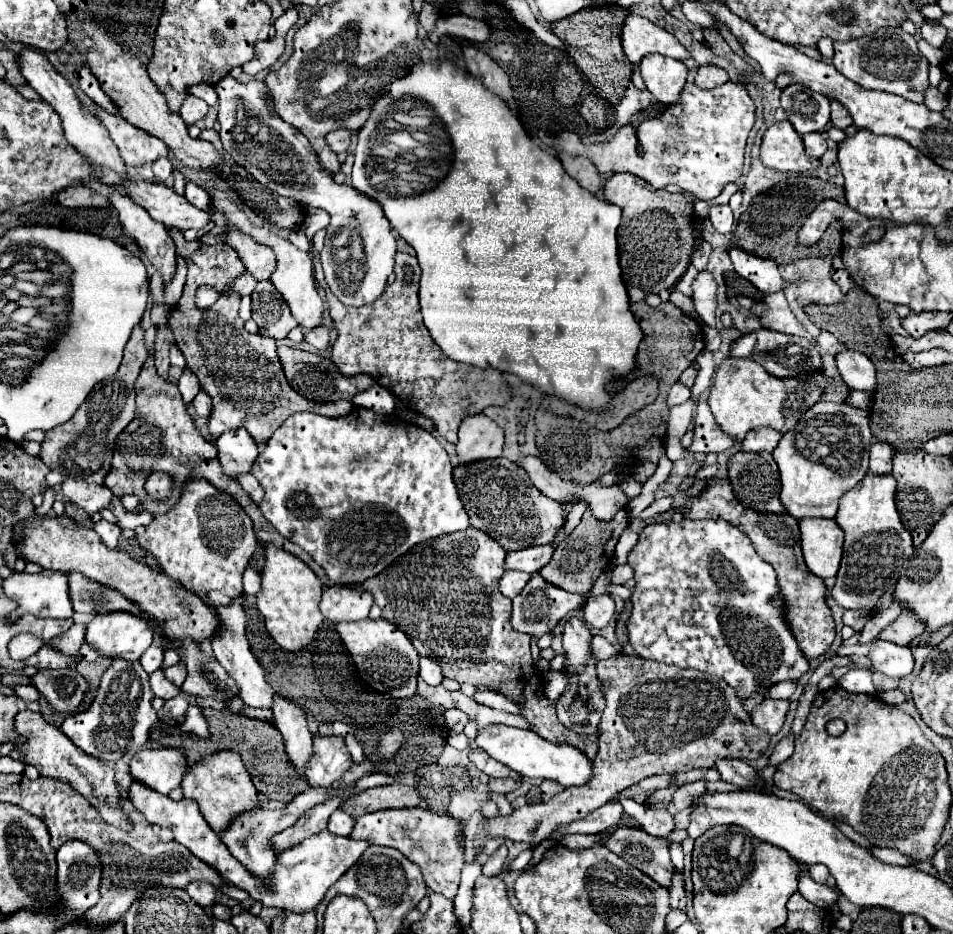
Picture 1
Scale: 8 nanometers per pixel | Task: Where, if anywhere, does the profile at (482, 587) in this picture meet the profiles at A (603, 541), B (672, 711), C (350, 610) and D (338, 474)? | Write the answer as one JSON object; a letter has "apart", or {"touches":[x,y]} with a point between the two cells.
{"A":"apart","B":{"touches":[597,746]},"C":{"touches":[368,591]},"D":{"touches":[409,549]}}

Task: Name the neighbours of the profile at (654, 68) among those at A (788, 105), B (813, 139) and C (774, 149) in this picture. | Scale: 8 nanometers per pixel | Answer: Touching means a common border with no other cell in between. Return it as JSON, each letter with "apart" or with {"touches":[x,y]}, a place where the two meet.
{"A":"apart","B":"apart","C":"apart"}

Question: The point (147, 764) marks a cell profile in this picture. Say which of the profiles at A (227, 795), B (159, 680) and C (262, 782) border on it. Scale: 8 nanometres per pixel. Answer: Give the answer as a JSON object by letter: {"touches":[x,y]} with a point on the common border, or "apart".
{"A":{"touches":[183,774]},"B":"apart","C":{"touches":[179,749]}}

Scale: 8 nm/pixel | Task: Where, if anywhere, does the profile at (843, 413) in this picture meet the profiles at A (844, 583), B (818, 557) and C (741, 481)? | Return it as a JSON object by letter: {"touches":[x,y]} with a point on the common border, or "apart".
{"A":{"touches":[846,492]},"B":{"touches":[816,518]},"C":{"touches":[779,480]}}

